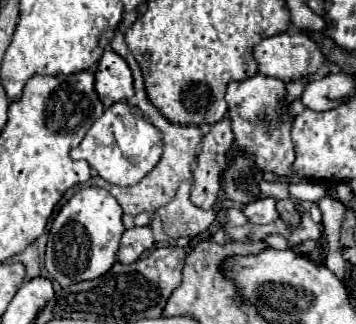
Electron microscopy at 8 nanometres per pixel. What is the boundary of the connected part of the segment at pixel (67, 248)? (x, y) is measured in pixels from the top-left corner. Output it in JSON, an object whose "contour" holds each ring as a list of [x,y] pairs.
{"contour":[[[90,186],[80,188],[56,214],[48,244],[46,244],[46,270],[50,278],[58,280],[60,286],[70,286],[72,282],[94,280],[106,274],[116,262],[116,252],[120,238],[124,234],[122,208],[108,190]]]}

